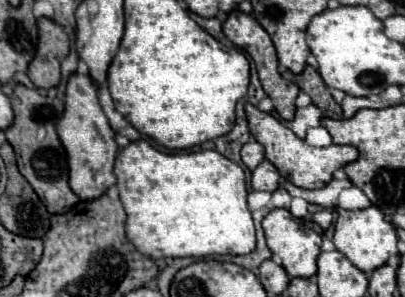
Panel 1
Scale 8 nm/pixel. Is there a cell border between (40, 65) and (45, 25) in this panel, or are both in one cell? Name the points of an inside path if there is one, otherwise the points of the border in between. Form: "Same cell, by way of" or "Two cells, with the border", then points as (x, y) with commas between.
Same cell, by way of (49, 45)

